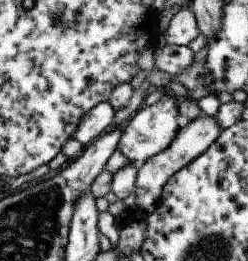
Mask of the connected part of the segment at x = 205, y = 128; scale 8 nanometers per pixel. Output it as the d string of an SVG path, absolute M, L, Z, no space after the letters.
M204 114L189 121L184 127L178 128L172 141L163 150L149 157L138 167L133 189L136 209L141 209L146 215L152 213L166 180L185 165L188 165L188 162L195 160L201 153L204 153L204 150L208 149L208 146L218 137L221 130L213 117Z

